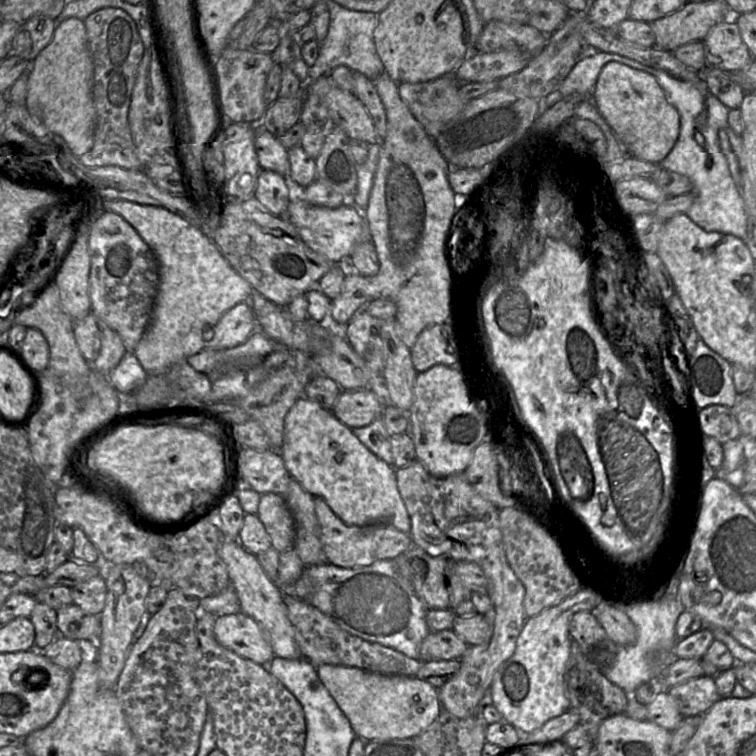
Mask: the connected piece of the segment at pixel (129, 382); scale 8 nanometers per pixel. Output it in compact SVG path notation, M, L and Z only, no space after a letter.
M126 352L120 363L109 373L108 379L119 394L132 394L141 387L148 373L134 352Z

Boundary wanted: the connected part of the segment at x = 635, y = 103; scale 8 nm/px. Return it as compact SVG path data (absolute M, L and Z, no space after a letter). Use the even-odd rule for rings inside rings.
M609 62L603 67L598 77L596 86L591 93L591 100L625 151L633 157L660 165L675 146L680 133L680 115L667 100L664 90L653 75L620 62Z

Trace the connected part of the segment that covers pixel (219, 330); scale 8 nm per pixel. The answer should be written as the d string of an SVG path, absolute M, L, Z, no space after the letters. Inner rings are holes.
M242 302L226 311L213 328L205 328L206 348L233 348L257 331L257 322L249 302Z

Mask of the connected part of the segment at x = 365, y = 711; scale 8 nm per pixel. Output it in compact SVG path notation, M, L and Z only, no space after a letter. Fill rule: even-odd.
M329 664L320 665L317 672L357 737L365 741L414 738L424 732L442 711L439 689L416 676L386 675Z

